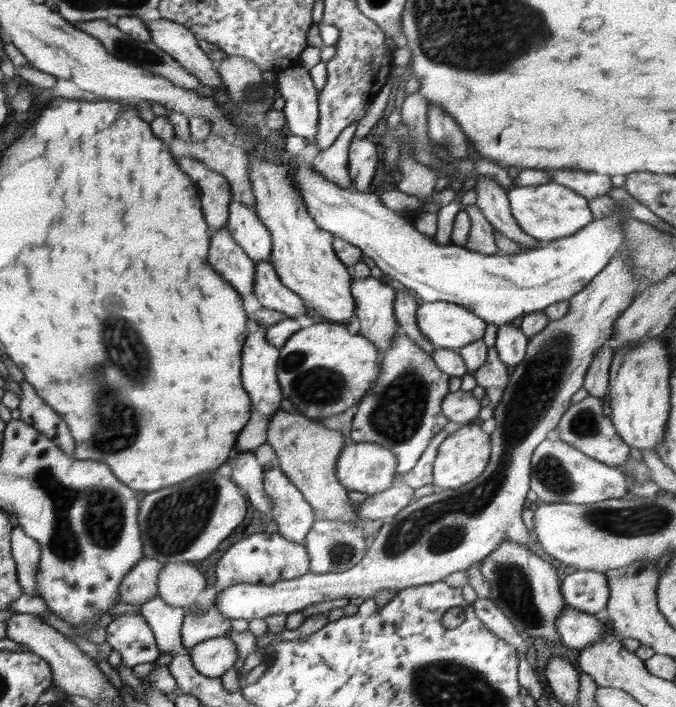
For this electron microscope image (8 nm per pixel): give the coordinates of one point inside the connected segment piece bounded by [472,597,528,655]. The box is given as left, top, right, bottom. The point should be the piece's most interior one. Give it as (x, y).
(485, 609)

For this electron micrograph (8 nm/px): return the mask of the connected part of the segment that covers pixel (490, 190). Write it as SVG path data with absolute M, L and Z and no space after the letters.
M482 175L475 187L478 193L475 205L495 230L519 246L523 244L530 249L535 249L540 244L536 238L526 234L512 217L507 191L496 182L493 176Z

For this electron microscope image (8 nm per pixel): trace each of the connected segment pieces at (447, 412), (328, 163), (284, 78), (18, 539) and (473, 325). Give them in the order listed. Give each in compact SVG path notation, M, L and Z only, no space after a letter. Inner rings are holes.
M463 389L449 392L442 402L442 415L458 425L468 425L479 416L482 404L478 398L472 395L472 391Z
M357 124L346 127L326 150L320 150L314 158L312 168L320 171L328 181L345 189L353 189L348 168L348 151Z
M300 65L294 69L282 70L272 82L285 98L283 112L288 124L285 132L306 138L308 146L316 145L318 132L318 92L308 70Z
M20 525L13 527L11 534L12 558L16 561L16 577L22 594L40 596L36 590L36 571L40 561L40 548L36 540L30 539Z
M434 301L418 305L416 322L421 333L435 346L435 348L452 349L468 347L468 344L483 338L488 323L476 316L470 309L453 302Z

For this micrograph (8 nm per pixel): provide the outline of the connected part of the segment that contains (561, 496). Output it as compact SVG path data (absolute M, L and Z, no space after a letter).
M544 440L531 457L530 485L538 503L592 504L608 499L619 499L628 491L625 474L590 458L562 440Z

